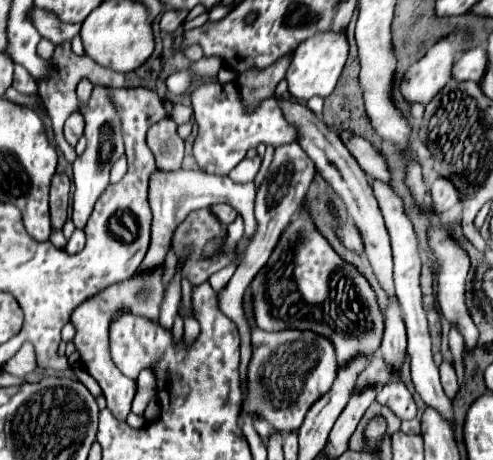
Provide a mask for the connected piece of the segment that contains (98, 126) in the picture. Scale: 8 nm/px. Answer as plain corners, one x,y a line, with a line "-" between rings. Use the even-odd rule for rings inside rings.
94,86
88,104
84,104
78,112
86,120
86,140
88,140
88,146
86,146
84,154
74,160
74,184
76,184
76,190
74,190
72,222
76,224
76,228
84,228
88,216
94,210
96,200
100,198
104,188
108,186
108,176
110,176
112,164
124,152
124,140
122,140
122,122
120,122
120,114
118,114
116,102
112,100
112,96
108,94
106,88

